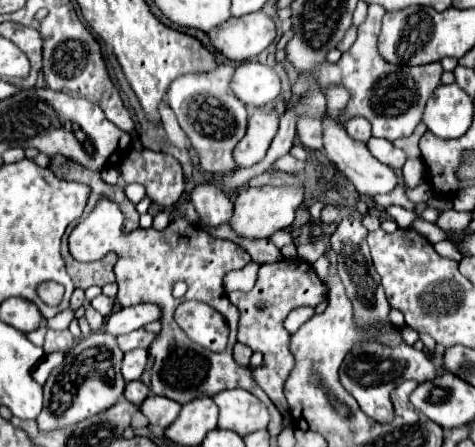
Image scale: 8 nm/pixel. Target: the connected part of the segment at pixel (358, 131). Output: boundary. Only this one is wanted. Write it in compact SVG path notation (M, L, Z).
M354 118L354 120L348 120L346 122L346 132L350 138L358 140L358 142L368 142L368 138L372 136L370 134L370 122L366 118Z

